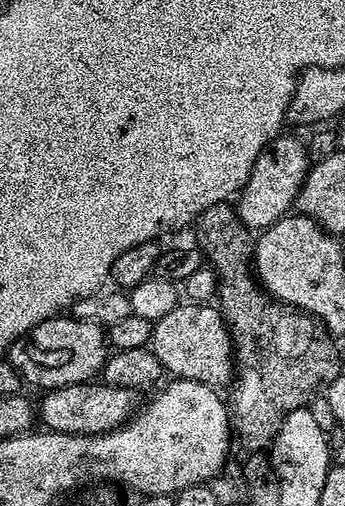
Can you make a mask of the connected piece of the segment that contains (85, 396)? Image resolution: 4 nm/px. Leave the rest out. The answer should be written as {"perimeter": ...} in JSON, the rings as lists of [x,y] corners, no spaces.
{"perimeter":[[[103,384],[56,386],[41,400],[40,406],[38,402],[38,418],[54,434],[104,434],[132,417],[138,406],[136,398],[137,391]]]}

